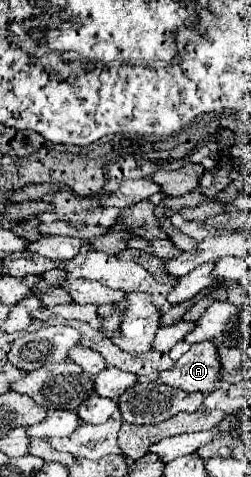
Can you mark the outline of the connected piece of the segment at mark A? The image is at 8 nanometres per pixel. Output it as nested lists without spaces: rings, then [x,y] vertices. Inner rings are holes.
[[[211,342],[193,344],[177,362],[175,368],[161,372],[161,382],[185,392],[215,392],[221,378],[221,358]]]

